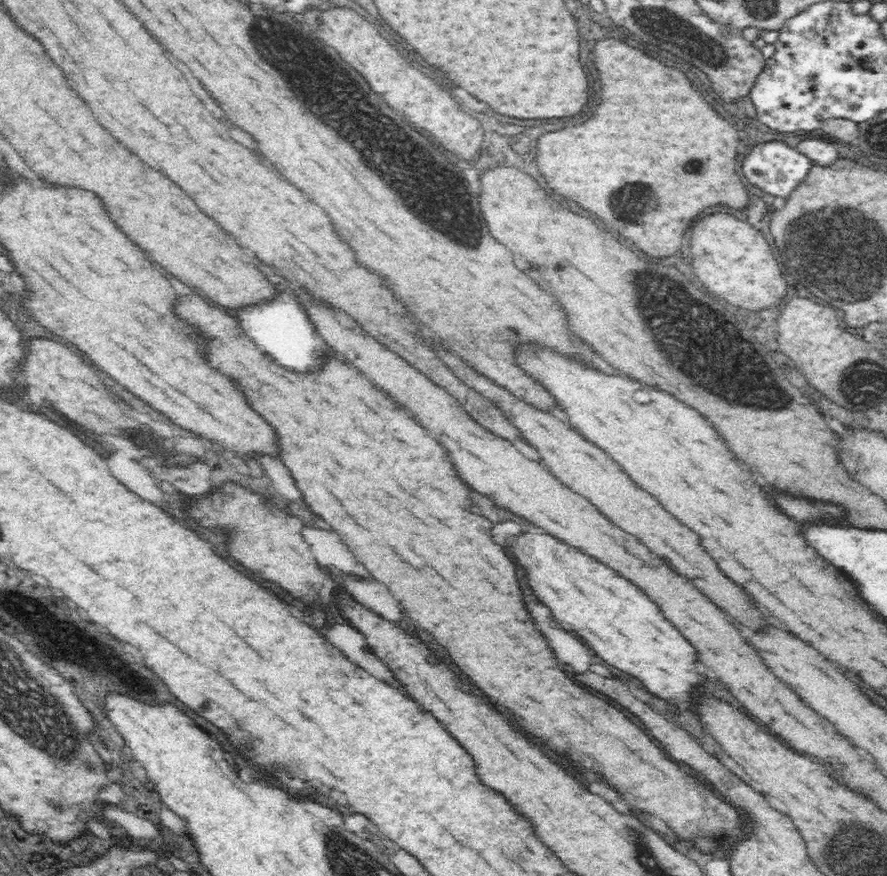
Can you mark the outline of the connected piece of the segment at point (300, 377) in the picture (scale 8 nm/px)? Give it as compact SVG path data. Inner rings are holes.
M194 292L176 296L174 316L192 326L198 336L204 334L204 340L208 338L200 350L204 362L216 372L232 378L254 412L274 428L280 460L286 464L296 488L302 492L302 500L348 542L348 550L366 566L374 580L382 582L392 592L408 616L432 636L438 636L438 644L450 652L452 660L478 688L522 714L530 732L548 736L554 748L568 750L568 756L572 758L580 756L584 766L604 774L606 780L624 790L636 808L660 816L660 820L664 820L668 828L680 832L680 836L694 836L702 852L714 852L718 836L736 832L740 826L738 814L728 804L720 802L692 776L684 774L674 762L666 760L666 754L656 748L638 726L626 720L618 708L600 698L596 700L596 696L588 694L558 668L556 658L522 608L522 596L514 582L514 564L504 550L490 540L490 522L466 514L464 506L468 504L468 494L464 484L456 478L456 472L452 472L446 452L424 428L400 410L392 398L376 390L370 380L336 358L326 357L316 372L292 372L278 366L248 340L236 316L212 306Z

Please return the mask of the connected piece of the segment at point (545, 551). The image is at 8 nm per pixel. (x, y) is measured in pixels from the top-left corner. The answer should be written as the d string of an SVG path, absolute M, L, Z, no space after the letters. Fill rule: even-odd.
M524 532L508 538L504 548L524 570L528 588L552 610L556 622L568 624L568 630L582 636L602 660L636 676L650 692L678 702L682 710L688 708L692 688L702 680L692 666L696 652L640 588L550 534Z

